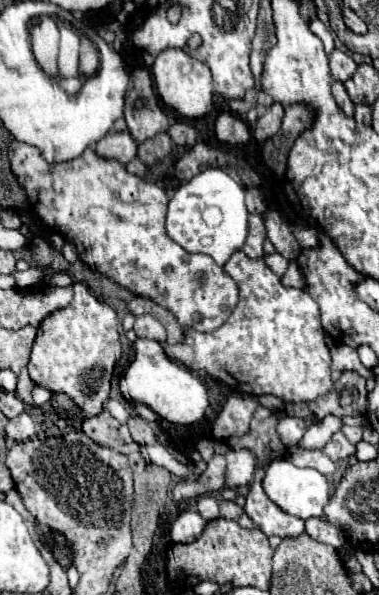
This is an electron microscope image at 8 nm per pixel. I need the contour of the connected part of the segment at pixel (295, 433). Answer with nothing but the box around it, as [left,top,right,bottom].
[276,414,306,446]

